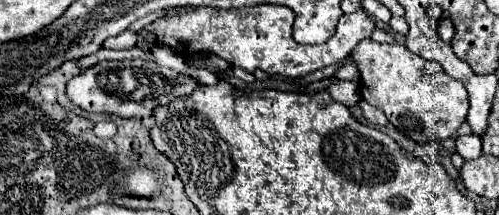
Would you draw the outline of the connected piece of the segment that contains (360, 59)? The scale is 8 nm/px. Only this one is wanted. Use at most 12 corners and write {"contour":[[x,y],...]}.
{"contour":[[361,41],[361,99],[417,143],[457,133],[461,81],[405,45]]}

